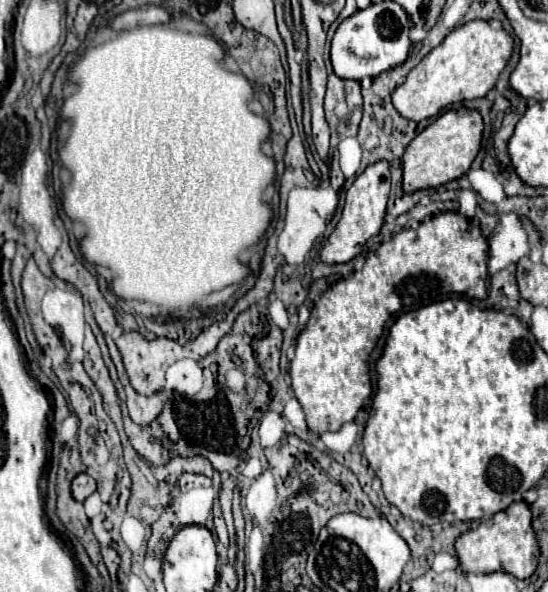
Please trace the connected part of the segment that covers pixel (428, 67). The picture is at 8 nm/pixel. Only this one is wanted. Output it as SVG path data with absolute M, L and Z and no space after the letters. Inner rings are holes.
M475 19L453 29L439 47L431 49L417 67L413 67L401 87L393 91L395 109L411 121L439 115L445 107L485 97L509 63L515 49L513 37L505 29L493 29L489 21Z

